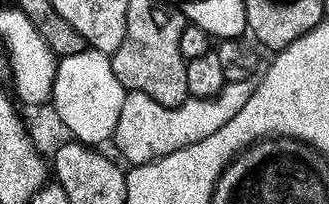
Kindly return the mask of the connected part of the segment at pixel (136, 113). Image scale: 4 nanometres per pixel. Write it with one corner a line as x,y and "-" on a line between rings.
254,80
228,81
215,96
188,96
180,105
162,105
157,103
157,99
149,99
149,95
144,93
128,92
121,107
121,115
117,118
113,138
113,145
119,148
118,156
124,162
127,160
128,166
144,165
173,151
181,151
181,147
189,147
189,143
197,143
197,139
205,139
205,135
213,135
213,131
221,131
221,127
225,127
225,123
229,123
229,119
233,119
233,115
237,115
241,107
245,107
255,86

